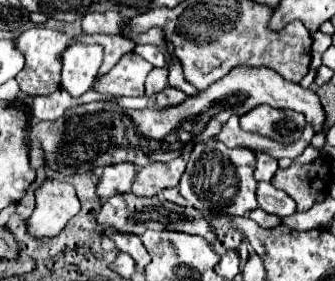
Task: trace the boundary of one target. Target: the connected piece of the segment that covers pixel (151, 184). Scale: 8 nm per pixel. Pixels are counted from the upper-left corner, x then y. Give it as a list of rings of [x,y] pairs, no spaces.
[[[177,157],[169,163],[151,163],[149,167],[141,167],[137,171],[137,179],[135,179],[131,191],[135,195],[143,195],[143,197],[157,195],[159,189],[177,187],[183,171],[185,171],[185,161],[181,157]]]

